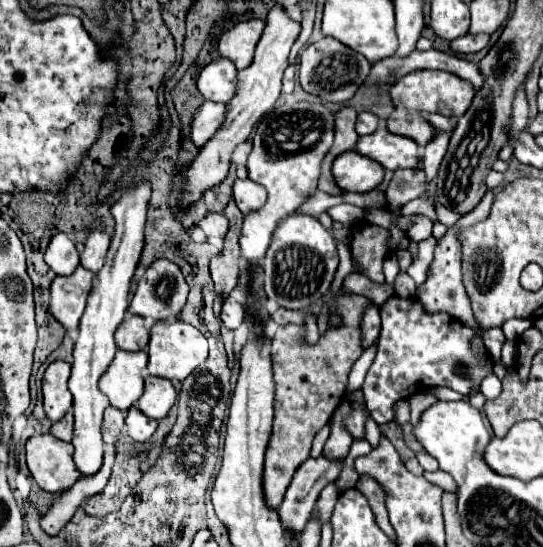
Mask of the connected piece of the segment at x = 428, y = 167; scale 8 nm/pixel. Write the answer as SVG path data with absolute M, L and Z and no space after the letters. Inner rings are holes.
M436 131L434 137L424 145L422 149L422 169L426 173L426 179L432 181L438 173L438 167L440 167L440 161L448 149L448 139L450 139L450 133L446 131Z

